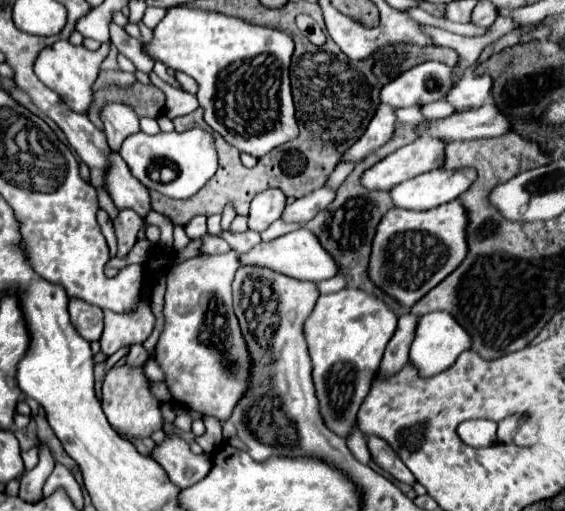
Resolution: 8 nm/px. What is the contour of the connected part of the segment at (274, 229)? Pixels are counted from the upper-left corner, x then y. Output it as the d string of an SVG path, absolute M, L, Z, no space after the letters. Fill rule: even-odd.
M277 220L277 222L273 222L263 234L261 234L261 238L263 240L273 240L273 238L277 238L277 236L283 236L283 234L287 234L287 232L291 232L291 230L297 230L301 224L285 224L283 220Z

